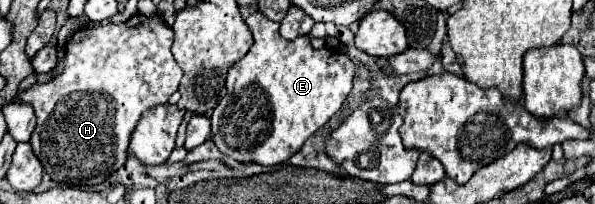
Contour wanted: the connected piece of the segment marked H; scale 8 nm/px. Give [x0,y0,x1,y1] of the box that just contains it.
[18,16,182,186]

